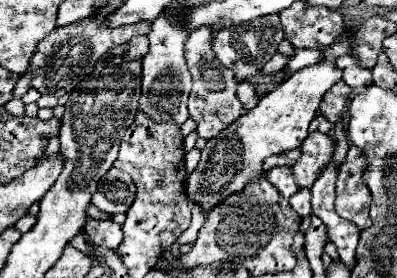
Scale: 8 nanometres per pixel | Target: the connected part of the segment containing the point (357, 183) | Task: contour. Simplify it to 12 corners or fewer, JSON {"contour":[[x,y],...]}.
{"contour":[[350,147],[338,171],[336,213],[368,229],[372,195],[364,155]]}

